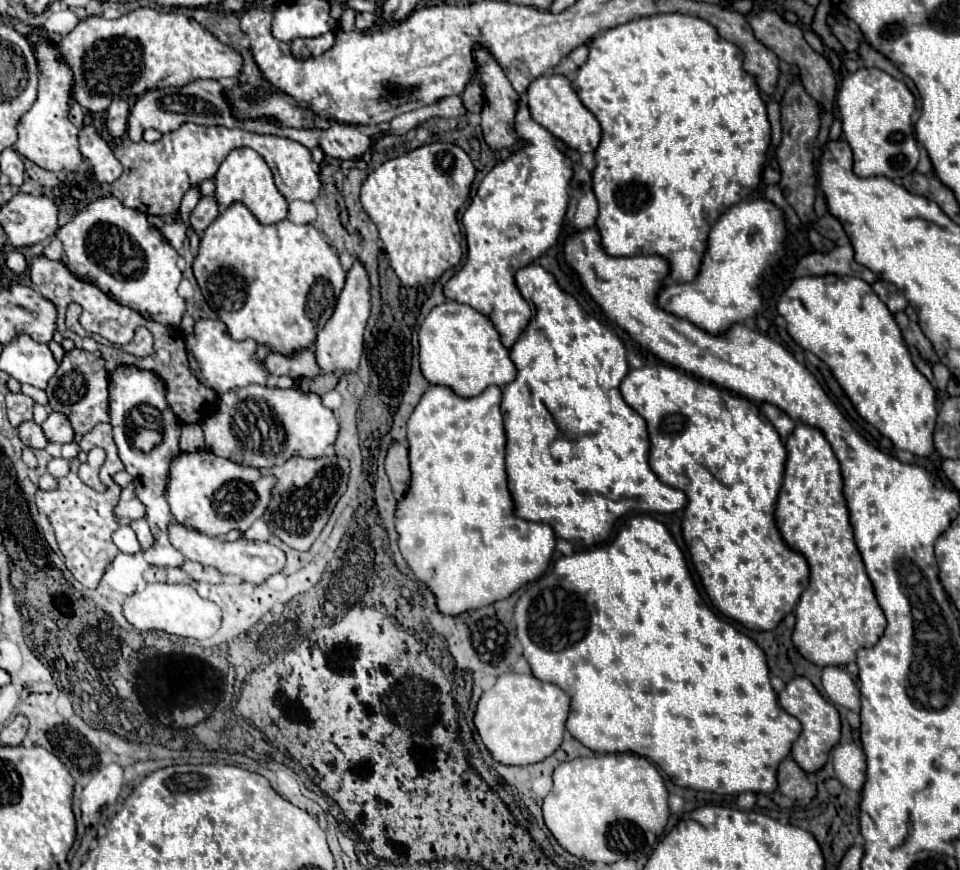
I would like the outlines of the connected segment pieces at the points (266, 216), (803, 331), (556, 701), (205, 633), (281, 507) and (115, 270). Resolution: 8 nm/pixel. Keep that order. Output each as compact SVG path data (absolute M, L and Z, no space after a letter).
M236 148L224 158L224 162L220 164L220 170L216 172L214 198L218 204L224 204L224 206L232 206L232 202L244 202L244 206L248 206L248 210L252 210L256 220L264 226L272 222L280 222L288 214L288 204L284 196L278 192L278 188L274 186L274 178L268 164L252 148Z
M836 274L796 278L782 292L778 300L778 312L786 320L786 330L792 340L830 366L834 378L852 400L856 412L866 422L870 422L880 430L880 434L890 438L896 450L908 450L916 456L930 454L932 434L936 426L936 392L932 384L916 370L916 366L912 366L912 358L898 324L868 282L856 276L842 278Z
M502 674L496 684L486 690L476 706L476 730L492 754L506 766L528 766L552 756L564 736L570 698L556 684L542 682L532 674Z
M148 584L144 590L126 598L124 616L140 632L160 630L194 640L210 638L220 628L220 608L214 602L200 598L188 584Z
M292 456L282 466L268 470L276 476L276 486L272 490L272 502L264 512L262 520L268 524L270 532L284 544L296 550L310 550L322 528L326 526L338 498L346 492L346 482L350 466L346 458L302 458Z
M104 196L90 202L56 232L56 236L44 246L42 256L60 260L64 266L70 262L70 272L76 278L98 286L116 302L140 312L144 318L170 328L180 326L186 302L176 292L182 280L178 252L168 244L162 232L148 222L146 214L140 214L140 210L128 210L118 198Z

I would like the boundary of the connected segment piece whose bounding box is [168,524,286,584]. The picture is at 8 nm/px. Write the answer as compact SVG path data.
M172 524L168 534L170 534L172 546L178 548L184 554L184 558L200 562L204 566L212 566L226 576L242 576L246 582L252 582L252 584L262 584L274 572L280 572L286 564L286 554L278 546L272 546L268 542L254 542L254 540L226 542L220 538L200 534L196 530L190 530L180 524Z

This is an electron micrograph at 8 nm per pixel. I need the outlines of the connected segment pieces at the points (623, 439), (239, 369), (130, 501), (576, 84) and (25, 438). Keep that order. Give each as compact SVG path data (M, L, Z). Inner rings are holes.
M526 266L526 268L520 268L514 276L516 280L516 286L522 294L522 298L530 304L534 304L534 318L530 320L528 328L522 332L522 336L516 340L516 344L510 348L510 358L518 370L516 374L516 380L512 384L506 384L502 388L502 414L504 414L504 428L506 428L506 438L508 438L508 444L506 444L506 472L508 472L508 488L510 488L510 494L512 494L512 500L514 500L514 514L522 520L532 520L532 522L544 522L544 524L550 524L554 528L554 534L556 538L562 538L562 540L568 540L572 544L578 544L578 546L586 546L586 548L592 548L592 546L598 546L602 542L606 542L608 534L610 534L610 528L614 526L614 520L620 518L622 514L626 514L628 510L636 510L640 508L642 512L660 512L660 514L670 514L670 512L676 512L676 510L682 510L686 506L686 494L678 488L672 488L672 486L666 486L658 480L658 476L650 470L648 466L648 448L650 448L650 440L648 440L648 430L646 430L646 422L644 418L632 410L620 396L618 392L618 386L622 382L622 378L626 376L628 372L628 362L626 362L626 348L624 344L604 326L600 324L598 320L594 320L592 316L586 316L584 310L578 306L578 302L560 290L560 286L556 284L554 276L548 274L544 268L536 268L536 266ZM576 372L584 372L584 414L582 414L582 406L580 406L580 392L582 392L582 382L578 382L576 378ZM558 440L562 442L568 442L568 448L560 448L560 450L568 450L568 452L558 452Z
M208 318L196 320L192 334L188 334L184 342L186 342L186 350L198 362L202 382L214 388L216 394L224 394L232 388L248 386L252 382L264 384L268 378L268 372L264 370L264 366L260 366L260 360L256 358L256 342L254 340L244 340L244 342L232 340L226 332L224 322L220 320L208 320Z
M130 484L128 488L122 490L120 502L116 504L116 520L126 522L142 516L144 516L144 504L134 496L134 486Z
M678 12L656 14L656 16L632 20L616 28L610 28L602 36L598 34L592 40L592 48L590 48L586 64L580 66L576 72L576 80L572 82L572 88L576 90L582 104L596 116L602 128L602 140L594 152L596 168L592 172L592 190L596 194L598 208L600 208L596 226L602 236L602 242L600 242L602 250L610 256L658 254L668 260L670 278L674 282L690 282L700 268L700 260L706 250L706 238L708 238L712 224L716 224L718 218L728 208L746 200L752 194L752 190L761 181L761 172L766 163L766 153L770 144L770 124L766 118L766 106L760 98L756 80L742 68L742 52L738 56L738 48L732 42L726 42L724 38L720 38L716 28L702 18Z
M22 422L18 426L18 434L20 434L20 440L30 448L46 448L48 444L48 440L42 434L42 428L34 422Z

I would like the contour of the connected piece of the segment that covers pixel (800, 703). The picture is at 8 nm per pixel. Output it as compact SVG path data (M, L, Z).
M808 678L790 680L786 684L786 688L778 694L778 702L788 714L798 718L800 724L802 724L802 734L798 736L798 740L792 746L792 758L796 760L796 764L804 772L808 772L808 774L818 772L826 764L830 748L840 740L840 716L838 716L838 710L820 696L820 692L812 686L812 682Z

